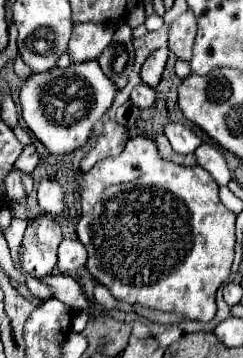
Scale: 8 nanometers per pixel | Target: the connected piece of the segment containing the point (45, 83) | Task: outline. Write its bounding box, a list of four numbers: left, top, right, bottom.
[20,61,116,153]

